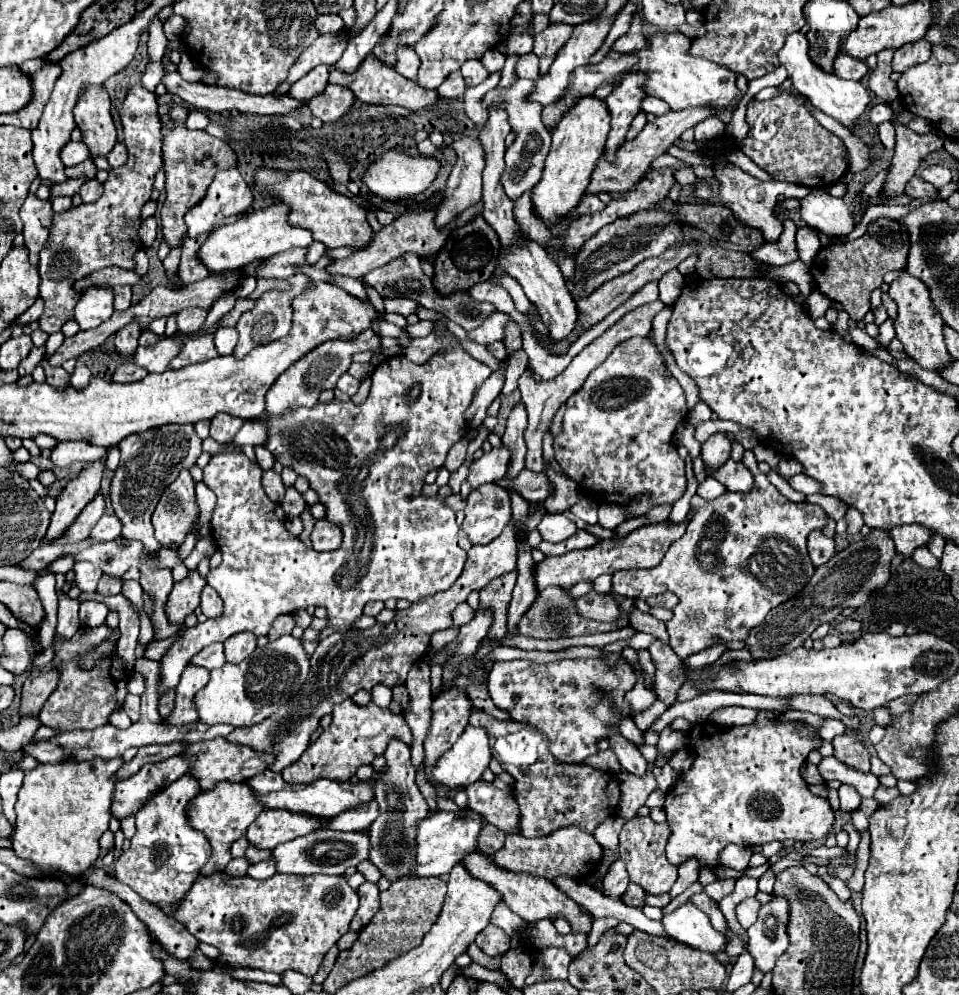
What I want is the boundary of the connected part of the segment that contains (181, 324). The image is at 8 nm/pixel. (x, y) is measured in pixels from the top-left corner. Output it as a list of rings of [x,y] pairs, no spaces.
[[[188,307],[184,311],[180,311],[176,315],[176,323],[178,323],[178,331],[180,333],[196,333],[202,325],[204,325],[204,319],[206,319],[206,309],[200,309],[200,307]]]

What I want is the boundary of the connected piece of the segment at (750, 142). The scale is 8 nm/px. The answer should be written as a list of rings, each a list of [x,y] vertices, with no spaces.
[[[790,79],[780,85],[782,93],[770,101],[750,101],[746,121],[750,125],[742,151],[776,181],[790,181],[806,187],[826,189],[836,183],[844,171],[846,147],[842,139],[826,131],[804,107],[804,99],[796,95]]]

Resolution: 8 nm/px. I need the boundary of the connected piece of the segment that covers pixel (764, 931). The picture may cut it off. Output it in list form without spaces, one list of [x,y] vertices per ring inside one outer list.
[[[774,897],[768,905],[760,907],[758,921],[748,929],[748,951],[762,973],[770,973],[788,947],[786,923],[788,903],[786,899]]]

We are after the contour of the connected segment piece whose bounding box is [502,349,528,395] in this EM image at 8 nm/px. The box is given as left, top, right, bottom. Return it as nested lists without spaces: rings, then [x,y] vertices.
[[[523,349],[516,352],[509,360],[506,369],[506,381],[502,388],[502,393],[509,395],[518,387],[518,379],[528,366],[528,356]]]

